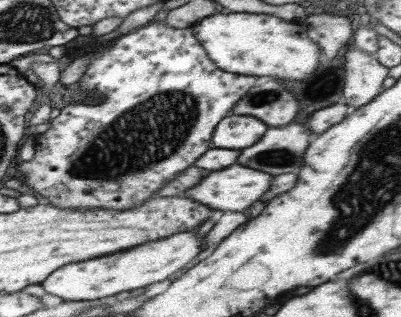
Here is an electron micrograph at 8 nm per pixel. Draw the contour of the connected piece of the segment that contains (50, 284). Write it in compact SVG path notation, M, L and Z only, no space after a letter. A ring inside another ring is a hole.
M180 231L166 239L144 243L114 255L106 255L100 259L88 259L82 263L68 263L58 271L50 273L39 285L46 294L56 295L62 301L92 301L92 299L102 299L110 297L122 291L132 291L146 287L156 281L164 281L168 275L176 273L182 269L190 259L194 259L200 253L202 239L204 235L197 235L193 231Z

